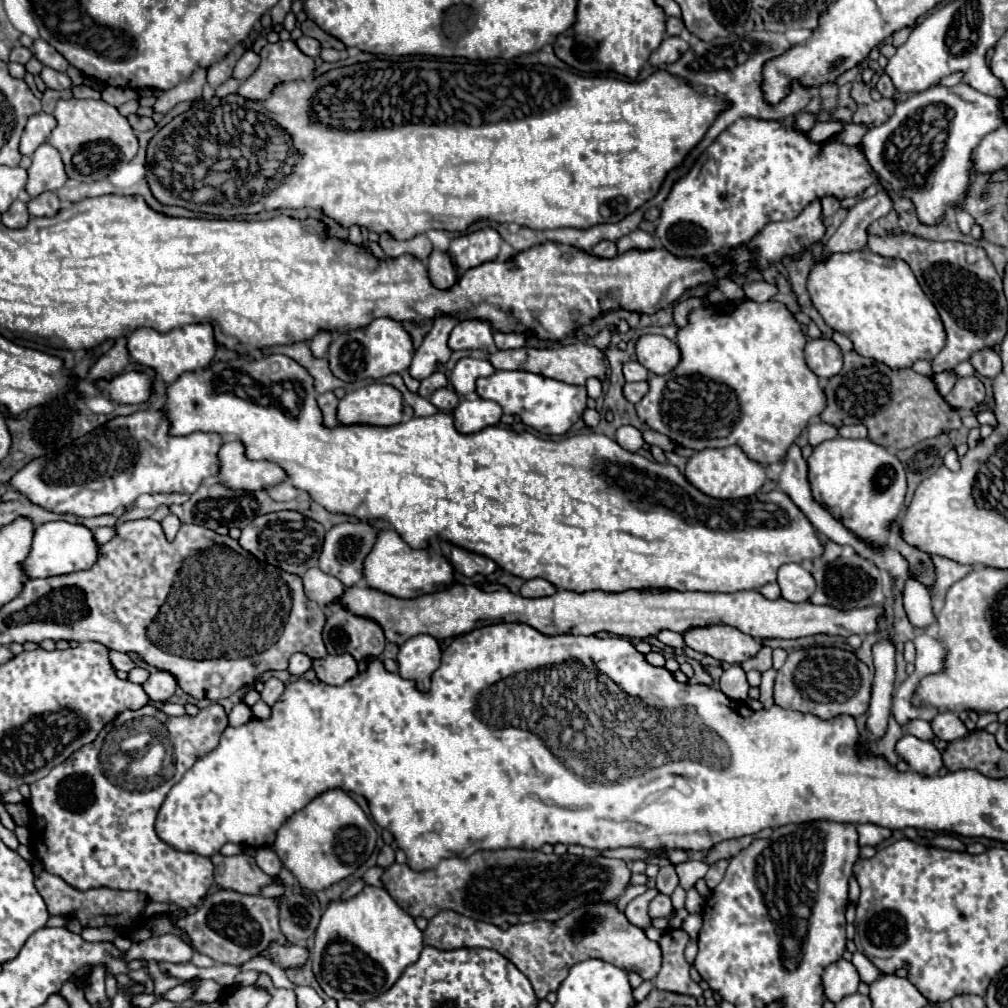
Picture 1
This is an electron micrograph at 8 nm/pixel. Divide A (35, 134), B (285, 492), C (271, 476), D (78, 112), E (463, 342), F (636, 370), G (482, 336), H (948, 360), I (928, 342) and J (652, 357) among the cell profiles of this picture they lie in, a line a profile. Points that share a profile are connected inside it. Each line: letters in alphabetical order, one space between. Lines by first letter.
A
B
C
D
E G
F
H
I
J

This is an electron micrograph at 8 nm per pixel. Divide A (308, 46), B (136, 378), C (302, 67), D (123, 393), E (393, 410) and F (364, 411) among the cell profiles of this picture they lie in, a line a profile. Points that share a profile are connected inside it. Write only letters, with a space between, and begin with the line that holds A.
A
B D
C
E F

